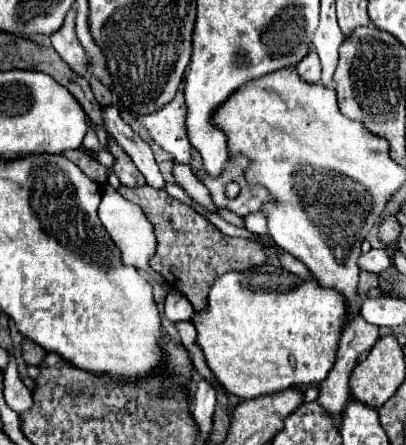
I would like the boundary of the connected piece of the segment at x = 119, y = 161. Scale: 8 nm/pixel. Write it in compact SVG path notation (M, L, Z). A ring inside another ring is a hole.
M108 135L108 147L106 147L112 155L114 155L114 167L112 171L118 175L120 183L126 187L140 187L146 185L144 177L140 175L140 171L136 169L136 165L132 165L132 159L128 157L128 153L124 153L124 149L120 149L120 145L116 143L114 137Z

